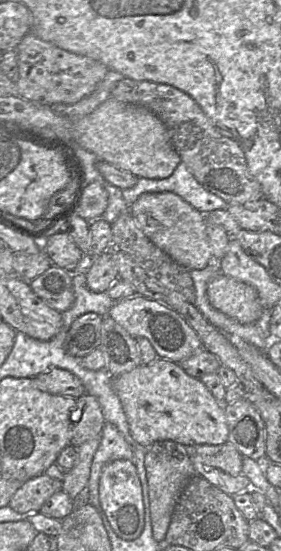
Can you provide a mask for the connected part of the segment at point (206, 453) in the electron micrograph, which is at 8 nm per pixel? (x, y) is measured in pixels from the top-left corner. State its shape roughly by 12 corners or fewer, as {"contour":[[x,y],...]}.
{"contour":[[231,443],[185,445],[196,474],[211,466],[242,473],[243,456]]}

